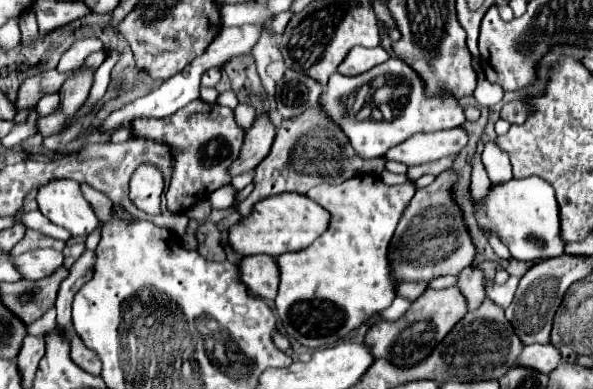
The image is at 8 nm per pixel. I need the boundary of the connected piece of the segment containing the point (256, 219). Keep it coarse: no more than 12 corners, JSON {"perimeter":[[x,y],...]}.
{"perimeter":[[299,193],[259,201],[229,231],[241,255],[311,245],[331,215]]}

